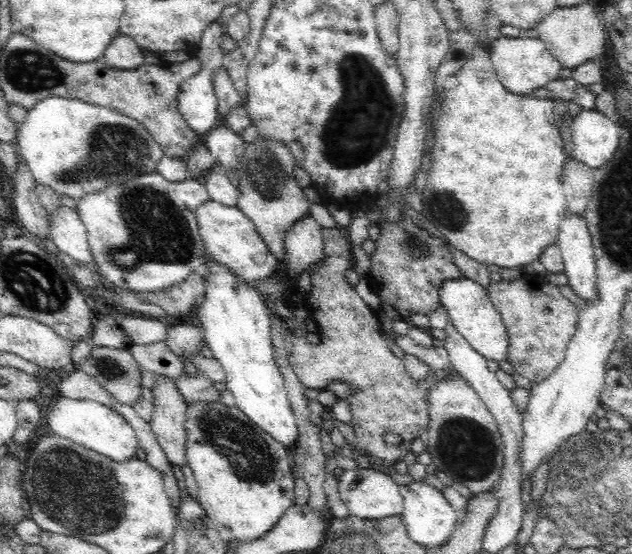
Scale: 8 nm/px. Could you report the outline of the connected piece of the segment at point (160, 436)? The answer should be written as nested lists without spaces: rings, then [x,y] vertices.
[[[165,379],[157,382],[157,388],[153,390],[155,401],[150,427],[169,462],[182,469],[188,465],[188,408],[174,382]]]

